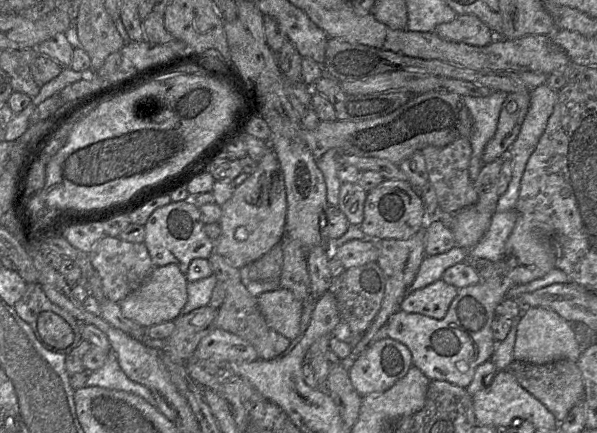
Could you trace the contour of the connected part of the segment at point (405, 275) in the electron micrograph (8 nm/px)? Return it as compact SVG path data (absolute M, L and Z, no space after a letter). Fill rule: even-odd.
M423 227L414 236L407 240L376 240L377 248L379 250L377 262L385 277L384 298L381 308L369 328L361 335L356 345L353 346L352 352L348 358L346 360L341 360L342 362L345 362L346 365L348 365L348 363L353 363L374 342L388 337L386 334L388 320L393 314L401 310L401 302L409 293L409 288L417 275L422 261L428 256L425 252L425 239L426 228Z

